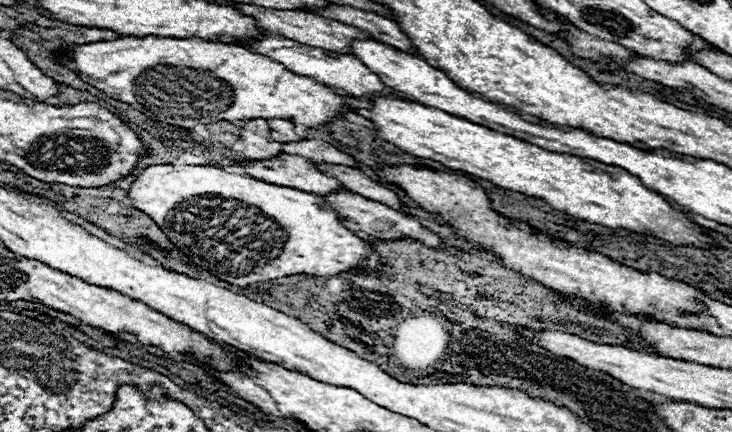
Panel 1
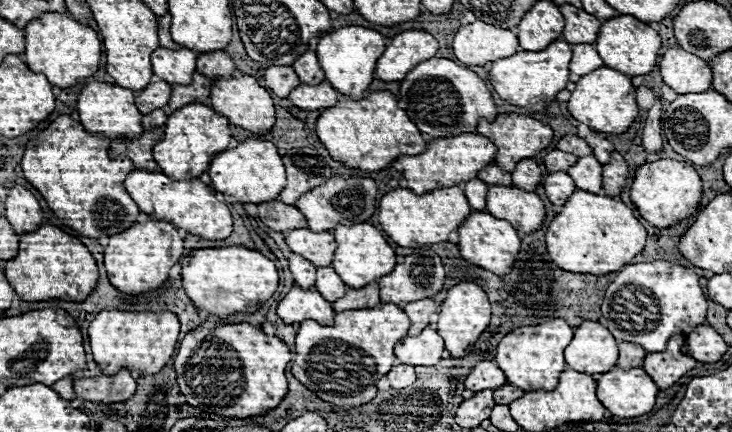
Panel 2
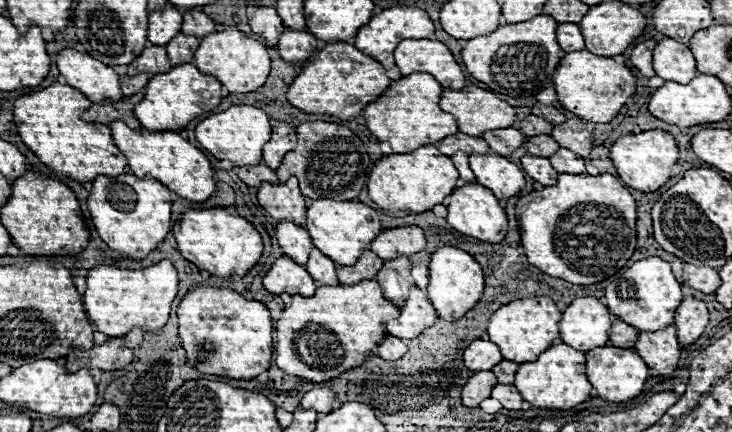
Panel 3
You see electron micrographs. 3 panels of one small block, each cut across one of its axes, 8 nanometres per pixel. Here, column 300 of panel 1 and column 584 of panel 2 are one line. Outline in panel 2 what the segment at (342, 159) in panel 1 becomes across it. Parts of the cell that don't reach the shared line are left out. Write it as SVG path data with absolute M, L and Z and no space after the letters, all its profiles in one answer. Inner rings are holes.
M564 136L564 138L556 144L556 148L562 150L562 152L570 152L570 154L574 154L574 156L578 156L578 158L582 158L582 156L592 156L592 154L594 154L592 148L590 148L582 138L578 138L578 136Z

